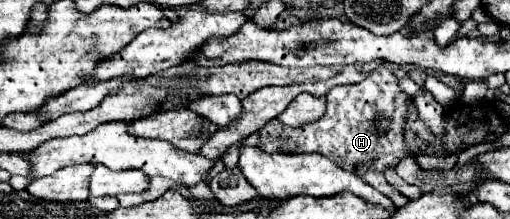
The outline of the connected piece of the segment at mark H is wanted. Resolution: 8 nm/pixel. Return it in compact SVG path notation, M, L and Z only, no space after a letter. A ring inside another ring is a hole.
M377 67L361 83L333 87L327 95L327 113L319 121L307 123L301 127L287 127L287 125L281 125L277 119L269 121L259 131L259 135L261 135L259 147L265 149L267 153L321 153L347 171L357 171L357 165L359 165L359 175L365 175L369 169L383 173L387 167L395 169L397 161L409 155L407 145L403 143L403 123L405 123L405 111L411 105L413 105L413 101L409 95L405 95L399 89L397 77L389 69Z

